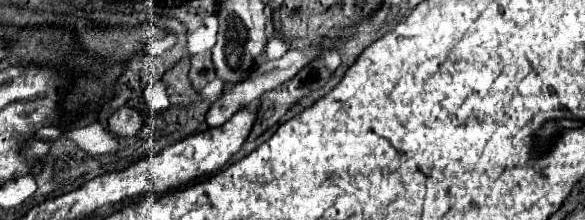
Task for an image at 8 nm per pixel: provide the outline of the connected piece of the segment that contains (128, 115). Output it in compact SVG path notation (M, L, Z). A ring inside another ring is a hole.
M122 106L118 108L110 118L108 118L108 130L114 134L114 136L136 136L140 130L144 128L144 120L140 116L138 110L134 108L128 108L128 106Z

